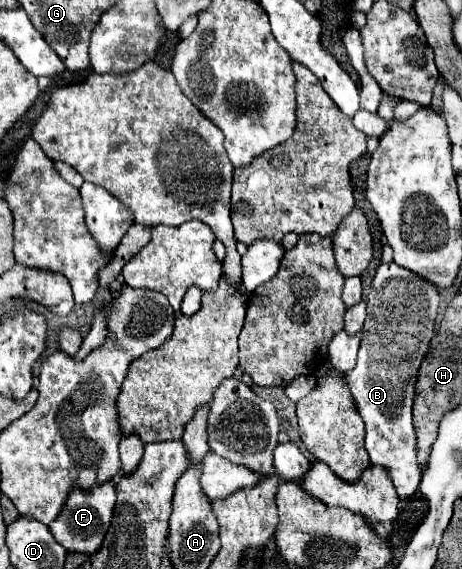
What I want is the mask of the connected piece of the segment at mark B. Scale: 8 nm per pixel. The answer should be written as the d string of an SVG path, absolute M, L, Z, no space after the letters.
M381 263L373 277L373 287L367 297L367 319L363 325L363 337L361 337L361 349L357 357L357 365L345 373L337 371L343 381L347 383L347 389L351 391L351 397L355 399L355 407L365 423L365 449L371 457L373 465L381 465L389 471L397 495L401 499L413 495L421 483L423 465L417 461L417 437L411 421L411 407L415 397L415 383L417 373L421 367L421 361L427 353L429 341L435 335L435 315L439 305L439 291L435 287L421 279L419 275L395 265L395 263Z

